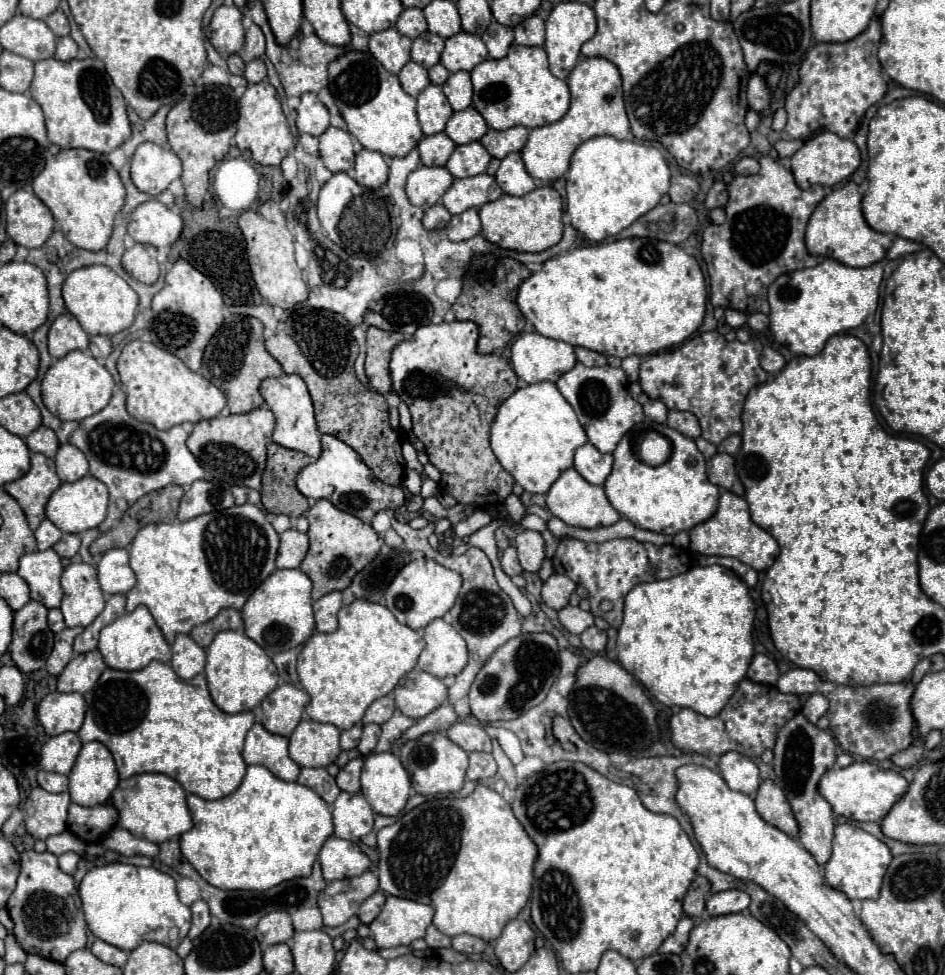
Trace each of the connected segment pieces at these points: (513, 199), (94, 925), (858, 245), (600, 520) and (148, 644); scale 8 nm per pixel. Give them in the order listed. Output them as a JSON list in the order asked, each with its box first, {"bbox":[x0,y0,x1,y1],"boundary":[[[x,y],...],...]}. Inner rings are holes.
[{"bbox":[479,186,563,252],"boundary":[[[541,186],[535,188],[533,192],[529,192],[527,196],[509,196],[509,194],[501,194],[495,202],[483,204],[479,208],[479,218],[481,218],[481,226],[483,226],[483,238],[499,248],[505,250],[517,250],[517,252],[543,252],[555,244],[559,244],[561,234],[563,234],[563,200],[559,196],[559,192],[551,186]]]},{"bbox":[79,862,191,952],"boundary":[[[123,862],[93,866],[79,884],[79,898],[89,930],[125,952],[151,940],[177,948],[191,926],[191,910],[177,898],[175,880],[155,868],[141,868]]]},{"bbox":[805,180,891,268],"boundary":[[[851,180],[847,182],[845,188],[833,190],[829,196],[825,196],[817,204],[807,224],[805,244],[813,256],[827,256],[845,266],[865,268],[885,258],[887,250],[891,248],[891,236],[873,230],[865,222],[861,214],[861,192],[859,192],[859,186]]]},{"bbox":[547,468,621,528],"boundary":[[[575,468],[565,470],[557,478],[557,482],[551,486],[551,490],[547,492],[547,508],[555,518],[563,520],[569,526],[579,526],[579,528],[611,526],[621,518],[621,514],[609,504],[603,488],[595,486],[595,484],[589,484]]]},{"bbox":[99,606,171,670],"boundary":[[[137,606],[131,614],[123,614],[115,622],[105,626],[99,636],[99,652],[105,664],[115,670],[141,670],[153,660],[171,660],[171,646],[165,642],[161,630],[157,628],[151,612],[145,606]]]}]

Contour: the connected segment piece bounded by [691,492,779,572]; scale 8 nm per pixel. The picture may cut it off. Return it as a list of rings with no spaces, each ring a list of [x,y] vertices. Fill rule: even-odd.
[[[723,492],[717,512],[691,530],[691,550],[703,556],[735,556],[743,564],[761,572],[775,562],[775,556],[779,554],[779,544],[773,540],[773,536],[769,536],[767,530],[753,524],[745,498],[735,496],[733,492]]]

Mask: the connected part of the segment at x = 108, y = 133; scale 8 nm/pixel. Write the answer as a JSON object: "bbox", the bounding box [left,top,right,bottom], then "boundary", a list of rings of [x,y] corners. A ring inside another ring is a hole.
{"bbox":[31,58,131,154],"boundary":[[[47,58],[35,62],[31,96],[43,108],[49,142],[59,148],[87,148],[109,154],[131,136],[125,98],[111,82],[99,58],[69,62]]]}

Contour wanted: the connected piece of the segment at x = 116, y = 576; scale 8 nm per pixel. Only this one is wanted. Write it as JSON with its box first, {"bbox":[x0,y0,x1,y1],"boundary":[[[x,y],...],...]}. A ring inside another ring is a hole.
{"bbox":[97,548,135,594],"boundary":[[[113,548],[103,554],[97,564],[99,586],[105,594],[127,594],[135,586],[135,574],[129,566],[129,554],[125,548]]]}

